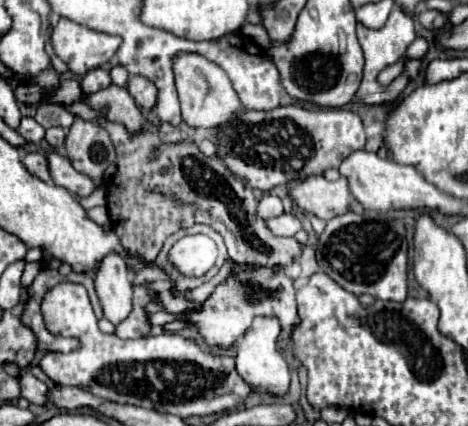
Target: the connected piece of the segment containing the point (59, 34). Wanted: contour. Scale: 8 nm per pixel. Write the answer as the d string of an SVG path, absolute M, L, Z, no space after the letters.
M60 18L52 30L52 46L56 54L78 76L84 76L92 68L106 66L120 44L120 36L96 32L68 18Z

